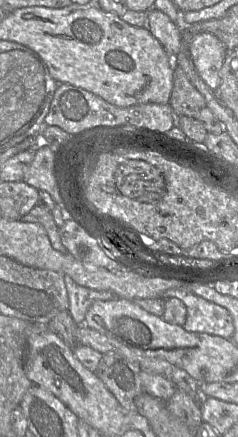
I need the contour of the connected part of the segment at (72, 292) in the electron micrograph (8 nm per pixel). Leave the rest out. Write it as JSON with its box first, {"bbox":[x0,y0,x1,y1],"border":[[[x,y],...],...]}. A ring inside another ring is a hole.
{"bbox":[64,275,118,325],"border":[[[64,275],[69,297],[69,312],[77,325],[85,323],[86,312],[97,300],[112,300],[118,298],[111,291],[100,291],[77,284],[69,275]]]}

